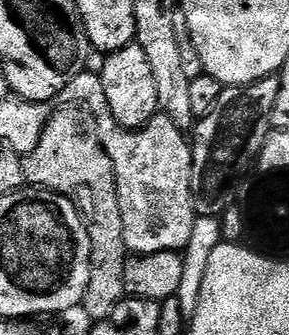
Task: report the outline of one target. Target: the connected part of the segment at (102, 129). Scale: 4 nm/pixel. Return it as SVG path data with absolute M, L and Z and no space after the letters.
M98 74L76 75L62 93L67 101L81 101L95 119L95 129L111 162L117 165L115 189L125 229L125 245L131 255L162 251L182 252L189 245L197 218L191 200L193 157L188 136L168 115L156 113L143 127L122 127L107 104L103 80Z

